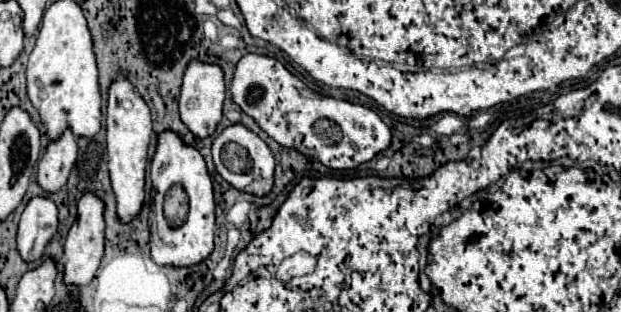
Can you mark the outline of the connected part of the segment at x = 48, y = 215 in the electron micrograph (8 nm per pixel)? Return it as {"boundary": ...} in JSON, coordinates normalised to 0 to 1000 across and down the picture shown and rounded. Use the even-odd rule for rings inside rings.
{"boundary":[[[52,631],[32,696],[29,804],[39,837],[64,830],[93,728],[93,670],[81,631]]]}

